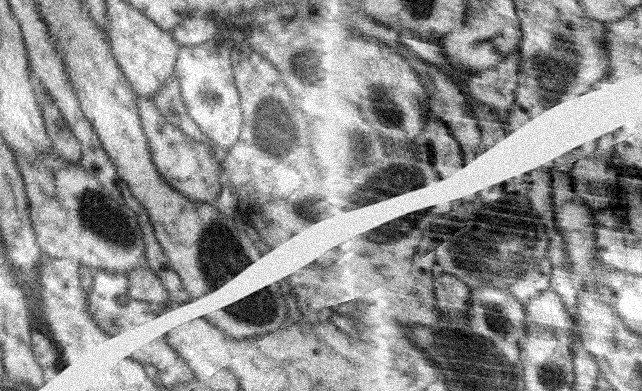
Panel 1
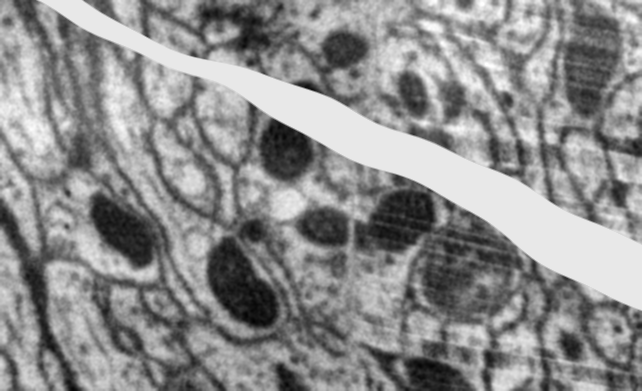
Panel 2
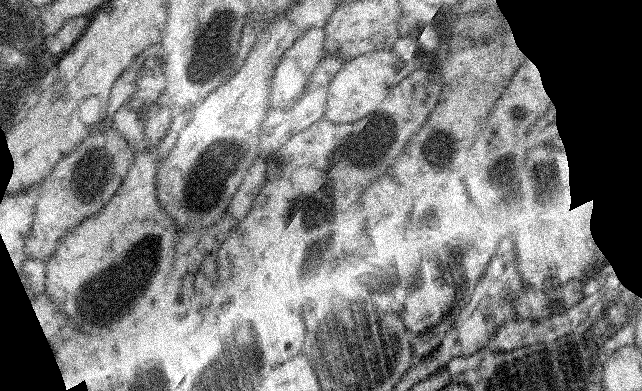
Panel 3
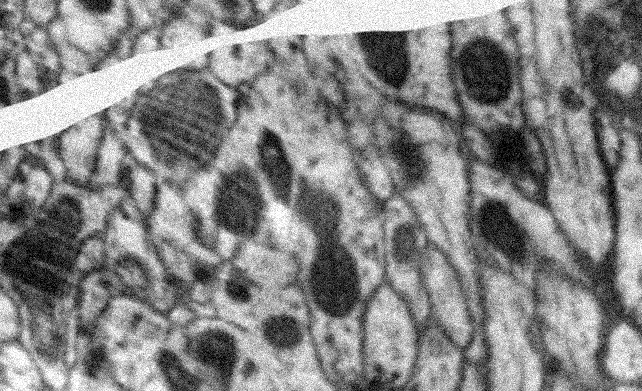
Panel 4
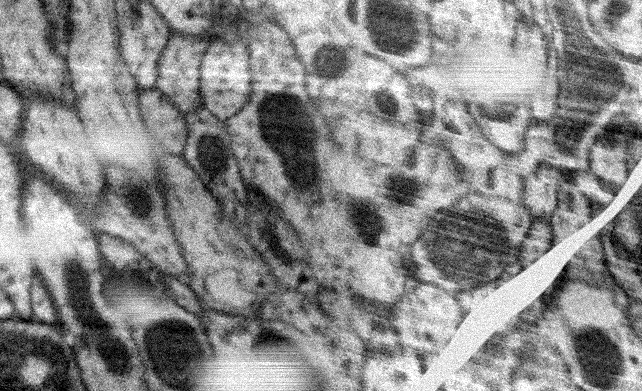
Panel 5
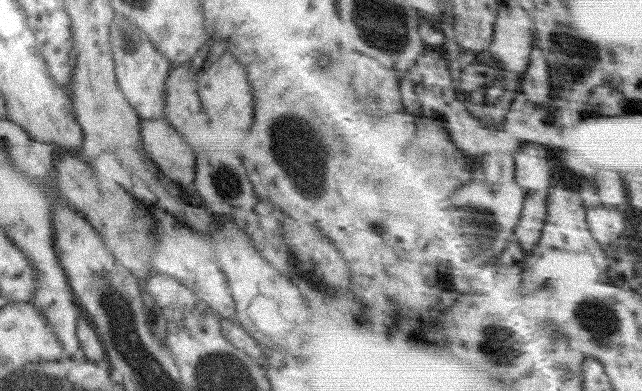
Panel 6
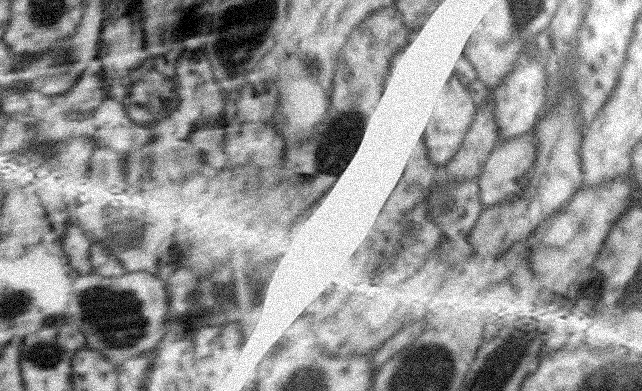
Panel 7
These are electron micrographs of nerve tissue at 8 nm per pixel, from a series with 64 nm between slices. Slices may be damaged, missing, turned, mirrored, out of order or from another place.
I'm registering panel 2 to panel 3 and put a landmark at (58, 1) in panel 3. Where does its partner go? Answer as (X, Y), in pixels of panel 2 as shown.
(21, 363)

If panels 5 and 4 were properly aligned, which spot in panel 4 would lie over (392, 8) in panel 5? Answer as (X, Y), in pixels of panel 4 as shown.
(208, 361)

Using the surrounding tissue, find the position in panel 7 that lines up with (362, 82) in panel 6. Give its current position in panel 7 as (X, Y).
(270, 88)

